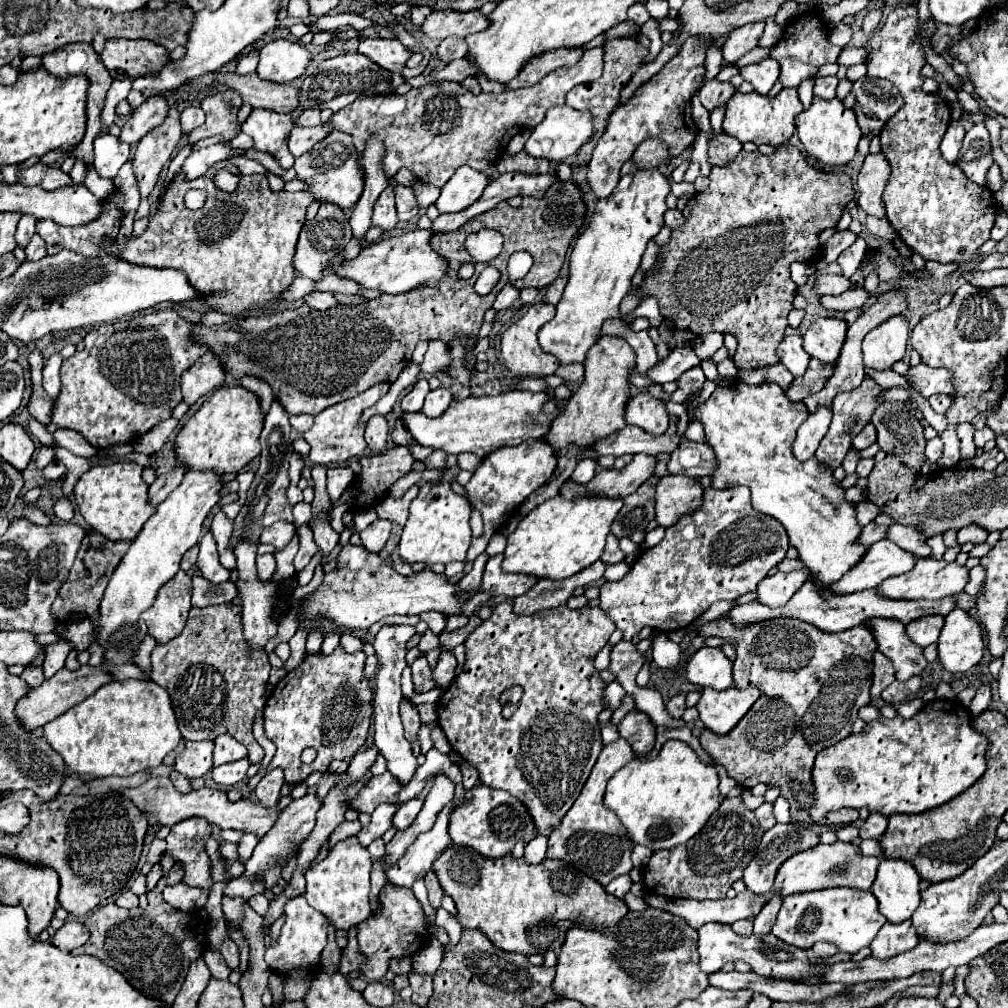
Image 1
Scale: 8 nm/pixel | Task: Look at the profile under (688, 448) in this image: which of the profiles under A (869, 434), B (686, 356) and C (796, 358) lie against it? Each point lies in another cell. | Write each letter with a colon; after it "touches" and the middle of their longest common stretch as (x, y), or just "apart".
A: apart
B: apart
C: apart

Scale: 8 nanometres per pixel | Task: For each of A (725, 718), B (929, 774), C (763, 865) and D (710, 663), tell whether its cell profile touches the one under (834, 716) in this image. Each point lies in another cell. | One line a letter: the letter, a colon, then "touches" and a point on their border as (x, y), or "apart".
A: touches (743, 716)
B: touches (792, 794)
C: touches (797, 823)
D: touches (732, 675)

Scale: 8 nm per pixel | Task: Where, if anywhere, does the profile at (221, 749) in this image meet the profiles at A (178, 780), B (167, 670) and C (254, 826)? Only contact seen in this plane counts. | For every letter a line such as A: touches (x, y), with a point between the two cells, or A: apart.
A: apart
B: touches (234, 738)
C: apart

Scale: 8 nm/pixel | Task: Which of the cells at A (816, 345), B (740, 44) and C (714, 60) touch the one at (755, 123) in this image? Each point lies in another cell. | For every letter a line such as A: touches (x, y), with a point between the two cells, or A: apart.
A: apart
B: apart
C: apart

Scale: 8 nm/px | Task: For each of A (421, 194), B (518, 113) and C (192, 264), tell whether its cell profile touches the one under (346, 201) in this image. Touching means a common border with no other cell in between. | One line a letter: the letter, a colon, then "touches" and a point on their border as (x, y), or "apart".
A: apart
B: touches (351, 141)
C: touches (310, 194)

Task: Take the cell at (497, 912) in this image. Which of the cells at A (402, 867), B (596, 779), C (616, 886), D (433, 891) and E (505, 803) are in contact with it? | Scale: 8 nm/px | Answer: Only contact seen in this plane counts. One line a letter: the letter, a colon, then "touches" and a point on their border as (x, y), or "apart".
A: touches (439, 856)
B: touches (577, 869)
C: touches (612, 894)
D: touches (438, 880)
E: touches (479, 852)

